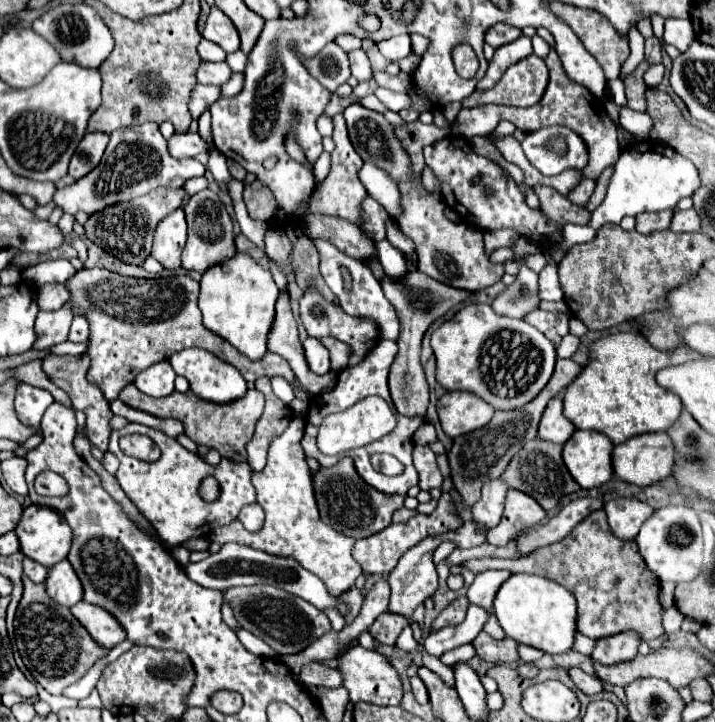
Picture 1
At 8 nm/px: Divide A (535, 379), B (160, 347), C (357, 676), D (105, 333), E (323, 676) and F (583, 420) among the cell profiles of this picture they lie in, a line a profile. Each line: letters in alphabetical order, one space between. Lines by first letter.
A
B D
C
E
F

